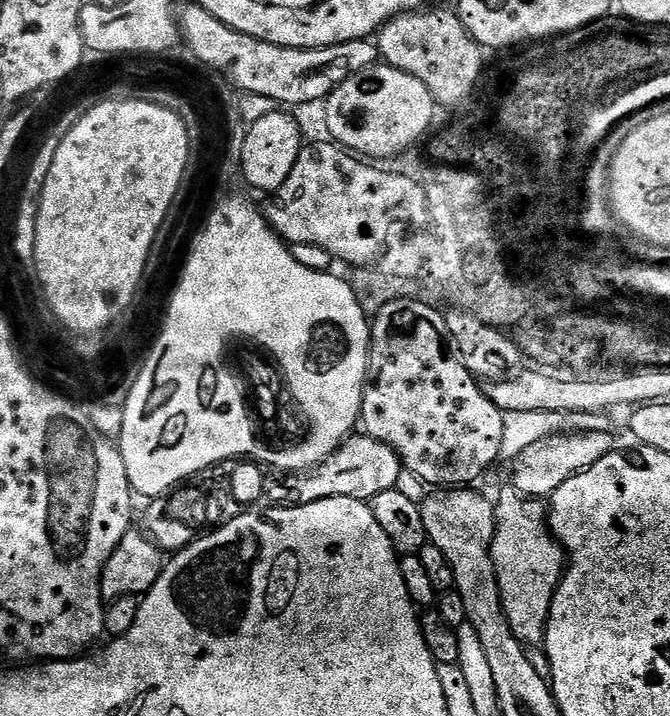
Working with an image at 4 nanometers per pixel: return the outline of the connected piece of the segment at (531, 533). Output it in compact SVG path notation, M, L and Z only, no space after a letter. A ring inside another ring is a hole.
M508 486L495 501L496 533L492 542L492 558L506 618L514 634L525 646L536 646L544 639L548 615L556 587L566 567L566 553L546 523L546 508L539 499L525 498Z

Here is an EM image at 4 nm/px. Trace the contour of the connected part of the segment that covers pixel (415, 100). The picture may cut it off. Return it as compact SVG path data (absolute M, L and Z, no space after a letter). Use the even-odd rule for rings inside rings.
M385 64L350 77L335 88L325 103L331 139L347 151L360 151L381 159L413 149L438 113L433 95L418 78Z

